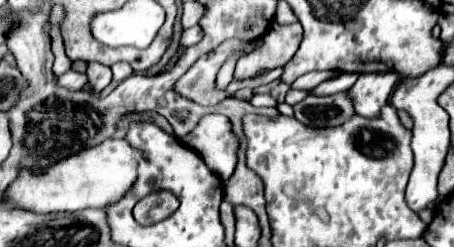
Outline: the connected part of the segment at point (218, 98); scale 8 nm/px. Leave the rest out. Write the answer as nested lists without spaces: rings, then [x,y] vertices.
[[[222,42],[212,52],[202,54],[192,64],[192,68],[188,68],[186,74],[174,84],[174,90],[202,106],[214,106],[214,104],[222,102],[222,98],[226,98],[226,94],[216,88],[214,80],[216,80],[218,68],[226,60],[226,54],[230,54],[230,50],[234,50],[234,46],[238,46],[238,42]]]

